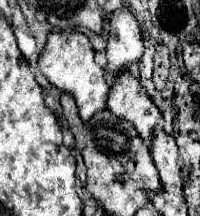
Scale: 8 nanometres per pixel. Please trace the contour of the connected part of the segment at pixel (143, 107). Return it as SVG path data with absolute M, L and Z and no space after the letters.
M123 72L115 78L109 92L107 108L113 112L113 116L129 120L137 128L137 134L141 134L141 140L151 146L153 132L163 116L135 76Z

